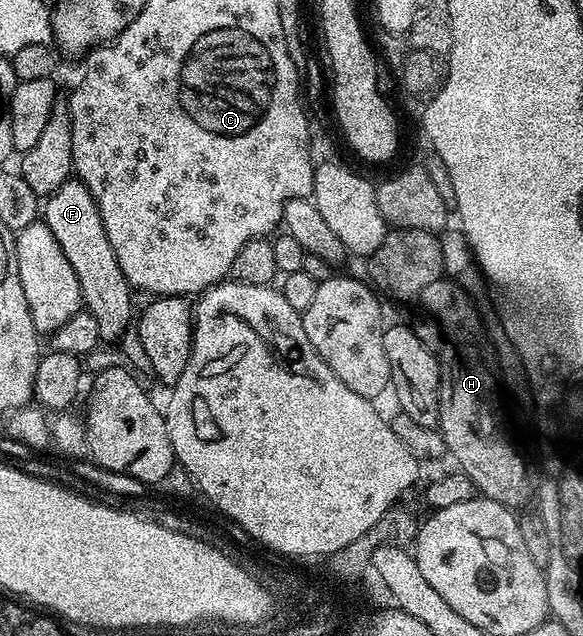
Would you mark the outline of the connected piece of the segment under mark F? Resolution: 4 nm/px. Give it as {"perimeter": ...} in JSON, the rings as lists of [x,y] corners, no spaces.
{"perimeter":[[[77,180],[60,184],[60,188],[45,199],[44,221],[56,236],[64,256],[68,256],[68,264],[72,264],[72,272],[76,272],[76,280],[80,280],[82,305],[96,320],[99,339],[106,344],[118,344],[126,329],[129,326],[131,329],[136,306],[134,310],[134,302],[130,299],[132,287],[116,260],[116,252],[112,252],[112,244],[108,240],[108,232],[104,232],[104,220],[100,220],[92,192]]]}

